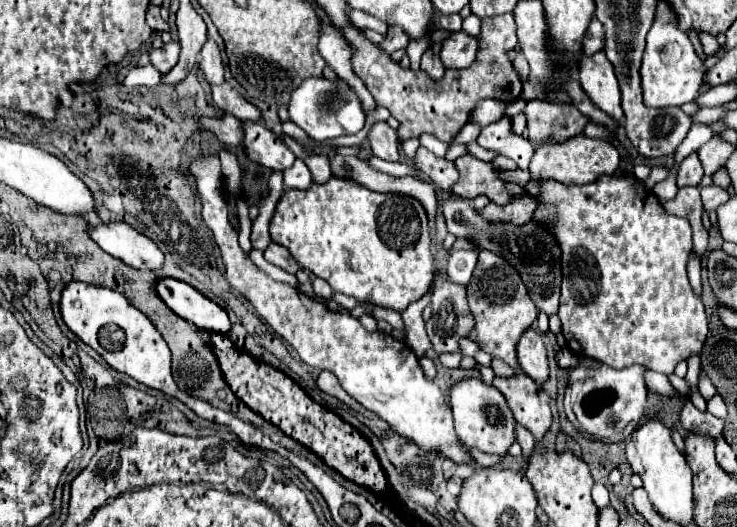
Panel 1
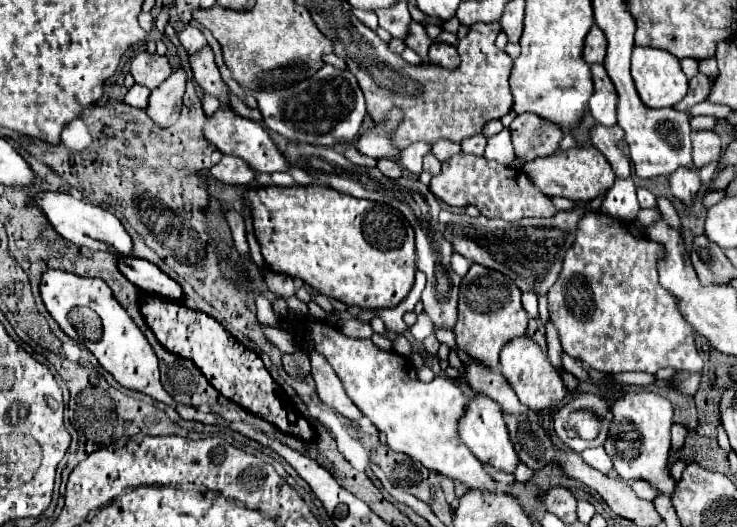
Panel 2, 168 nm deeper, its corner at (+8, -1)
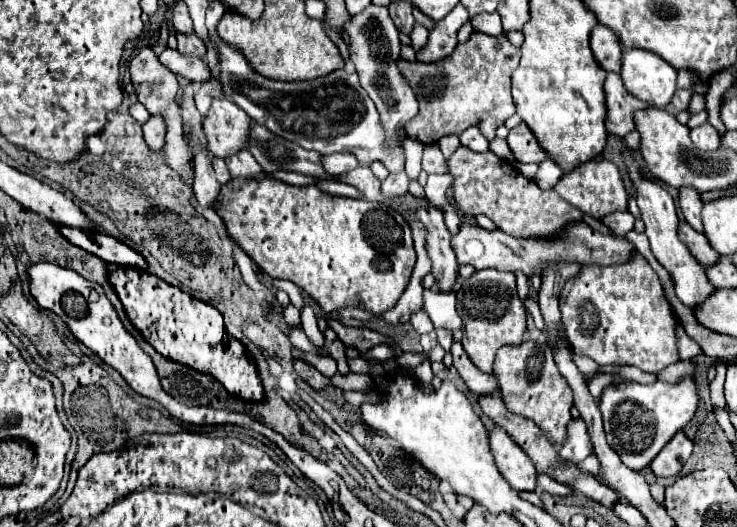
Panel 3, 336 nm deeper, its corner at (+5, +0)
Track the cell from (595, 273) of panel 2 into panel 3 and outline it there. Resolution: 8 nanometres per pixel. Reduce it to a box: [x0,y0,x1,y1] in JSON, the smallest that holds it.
[561,251,681,373]

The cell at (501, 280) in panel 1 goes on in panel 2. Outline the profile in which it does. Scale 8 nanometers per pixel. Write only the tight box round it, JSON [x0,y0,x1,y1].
[454,264,528,368]

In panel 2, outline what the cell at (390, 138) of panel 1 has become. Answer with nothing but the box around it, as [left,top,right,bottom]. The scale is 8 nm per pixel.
[378,160,402,180]

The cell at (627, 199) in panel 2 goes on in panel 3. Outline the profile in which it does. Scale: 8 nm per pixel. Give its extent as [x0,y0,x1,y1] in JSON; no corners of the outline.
[603,211,635,237]

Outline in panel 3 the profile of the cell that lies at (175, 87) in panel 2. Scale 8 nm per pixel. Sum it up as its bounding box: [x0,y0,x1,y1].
[143,115,167,151]

